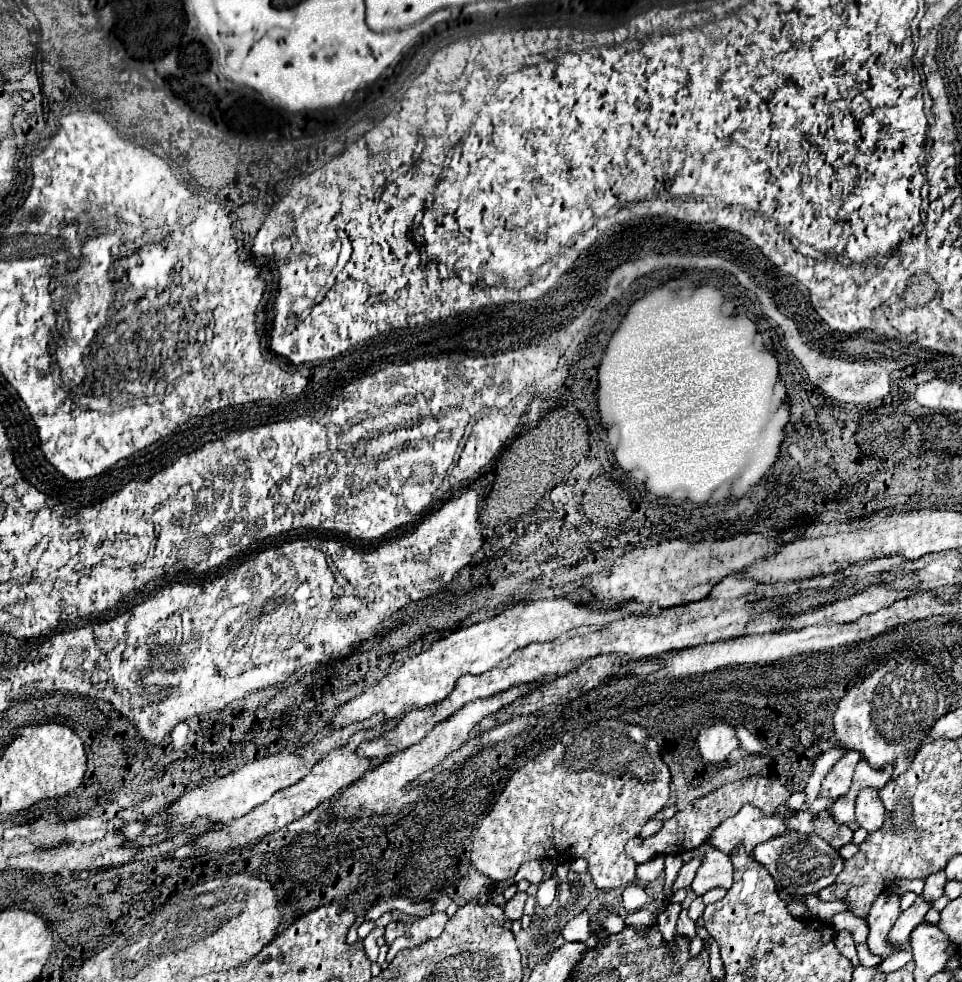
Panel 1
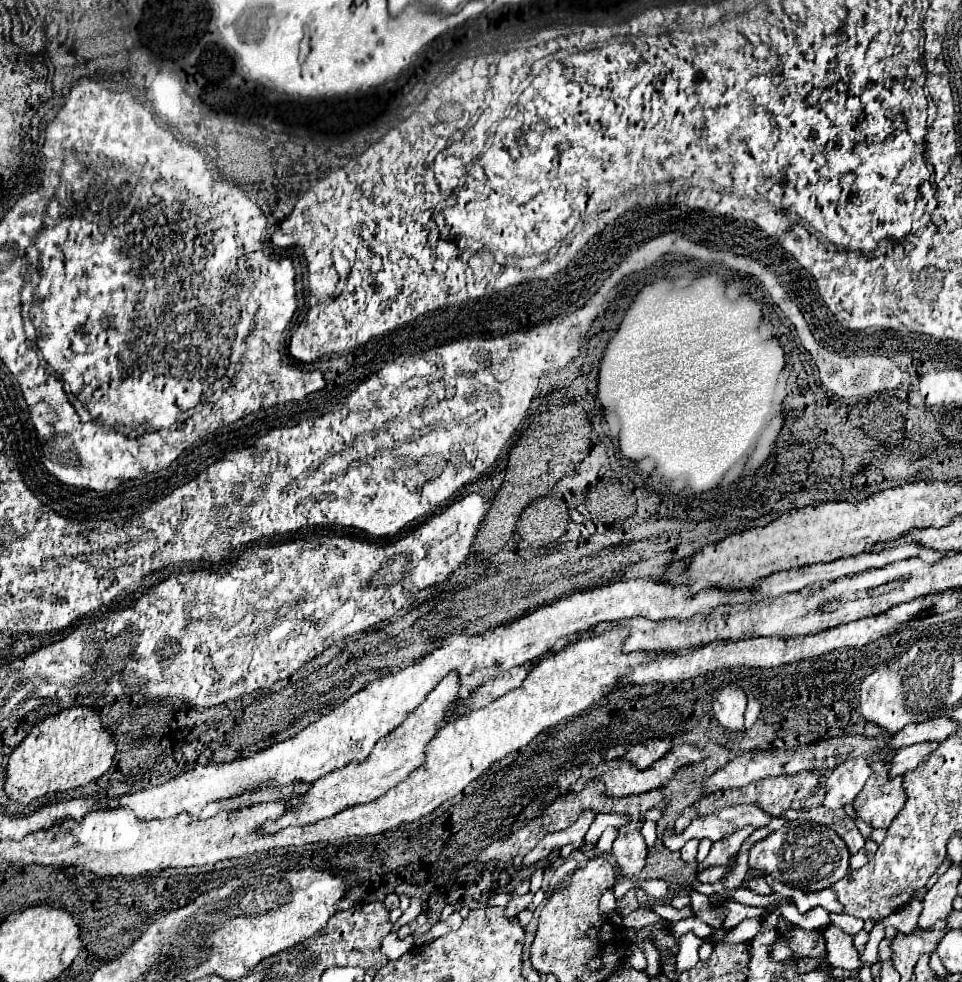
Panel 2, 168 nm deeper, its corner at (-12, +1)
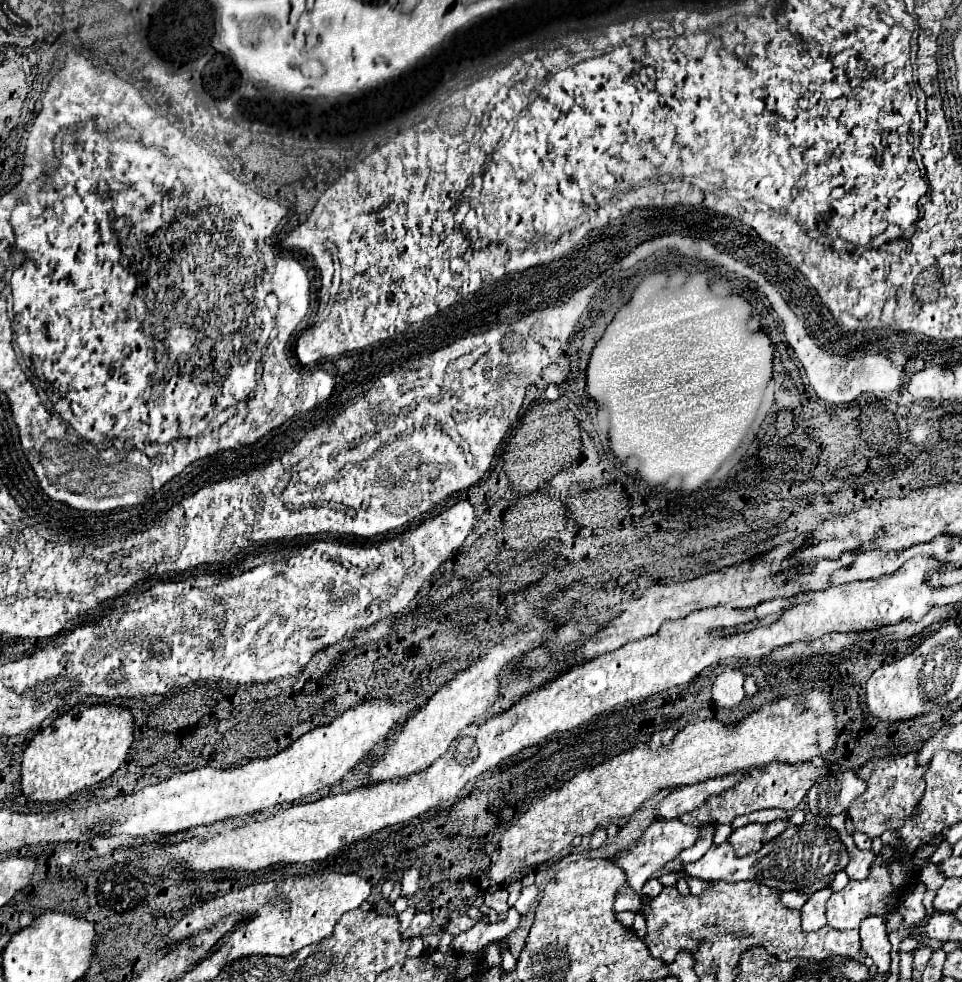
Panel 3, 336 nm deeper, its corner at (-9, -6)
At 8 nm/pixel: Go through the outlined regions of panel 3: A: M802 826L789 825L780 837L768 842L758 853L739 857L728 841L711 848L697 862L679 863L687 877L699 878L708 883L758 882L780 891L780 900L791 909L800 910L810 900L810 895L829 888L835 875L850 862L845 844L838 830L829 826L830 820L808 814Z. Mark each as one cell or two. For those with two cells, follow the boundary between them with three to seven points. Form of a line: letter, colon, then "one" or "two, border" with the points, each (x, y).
A: two, border (780, 893), (785, 890), (802, 890), (809, 895)

